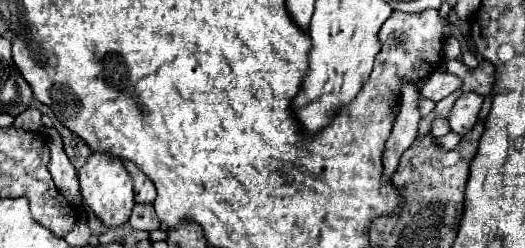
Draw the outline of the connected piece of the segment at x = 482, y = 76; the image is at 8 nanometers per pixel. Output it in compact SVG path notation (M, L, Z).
M450 59L448 71L458 75L464 81L462 91L474 91L474 93L484 95L484 105L482 105L482 111L480 111L480 121L482 121L490 111L490 91L492 91L492 83L494 83L492 65L488 61L480 61L478 69L468 69L466 65L460 65L460 61Z

